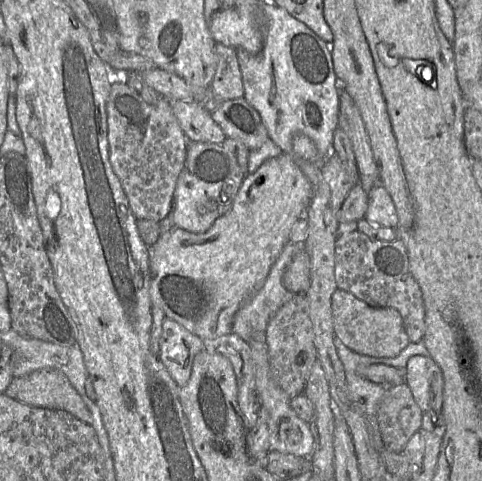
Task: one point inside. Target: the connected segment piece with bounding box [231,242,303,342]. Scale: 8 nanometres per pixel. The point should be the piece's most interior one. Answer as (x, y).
(253, 317)

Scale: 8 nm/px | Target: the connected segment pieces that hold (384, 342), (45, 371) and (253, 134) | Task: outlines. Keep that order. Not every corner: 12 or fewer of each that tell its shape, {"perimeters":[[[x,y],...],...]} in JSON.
{"perimeters":[[[332,295],[334,334],[352,351],[396,357],[409,343],[399,312]],[[43,368],[13,377],[4,394],[92,424],[67,377]],[[244,97],[204,106],[226,138],[249,151],[269,139]]]}

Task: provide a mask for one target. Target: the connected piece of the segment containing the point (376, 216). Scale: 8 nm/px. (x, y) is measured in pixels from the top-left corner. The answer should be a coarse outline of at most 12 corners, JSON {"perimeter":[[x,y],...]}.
{"perimeter":[[382,185],[368,193],[365,219],[396,228],[394,203]]}

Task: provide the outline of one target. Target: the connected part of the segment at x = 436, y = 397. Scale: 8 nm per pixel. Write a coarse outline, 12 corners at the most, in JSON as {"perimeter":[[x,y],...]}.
{"perimeter":[[412,356],[406,382],[422,413],[441,413],[443,374]]}

